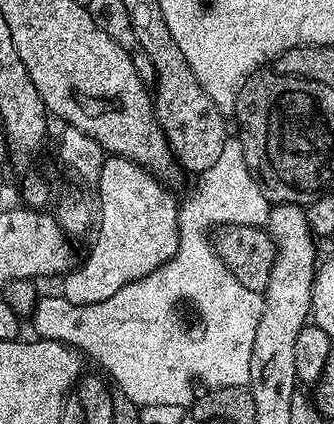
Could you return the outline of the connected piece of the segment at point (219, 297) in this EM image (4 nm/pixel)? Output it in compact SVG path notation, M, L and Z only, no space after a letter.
M227 140L224 144L224 152L220 152L220 156L216 159L216 164L212 164L212 168L208 168L203 174L197 175L195 182L198 183L195 184L194 191L186 199L181 199L178 208L179 246L174 258L168 260L160 268L153 270L148 276L144 276L135 282L124 284L124 288L120 288L120 292L116 292L113 296L108 296L108 300L100 300L100 304L80 304L77 306L76 304L72 304L72 300L61 296L55 296L55 298L42 296L39 297L32 315L35 335L38 338L62 342L66 346L73 346L75 350L81 352L87 359L95 358L107 370L105 373L108 375L109 381L116 387L117 393L121 397L123 394L130 401L127 403L133 404L138 408L143 408L142 406L184 406L184 408L190 408L194 401L208 390L224 388L225 386L245 387L250 380L252 344L256 340L256 328L262 315L263 295L259 291L244 288L244 284L240 284L240 280L236 280L236 276L232 276L232 272L228 272L228 268L222 263L216 251L214 251L212 231L219 226L237 226L240 219L265 219L268 214L268 205L266 206L268 195L262 183L258 181L254 171L250 169L250 165L246 163L244 148L241 141L238 140Z

